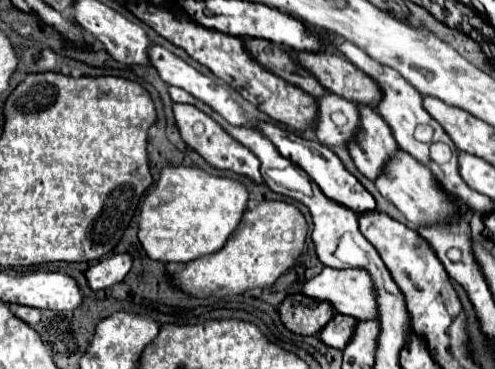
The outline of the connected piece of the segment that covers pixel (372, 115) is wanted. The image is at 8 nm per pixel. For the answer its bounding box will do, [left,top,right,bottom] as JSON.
[348,107,398,181]

